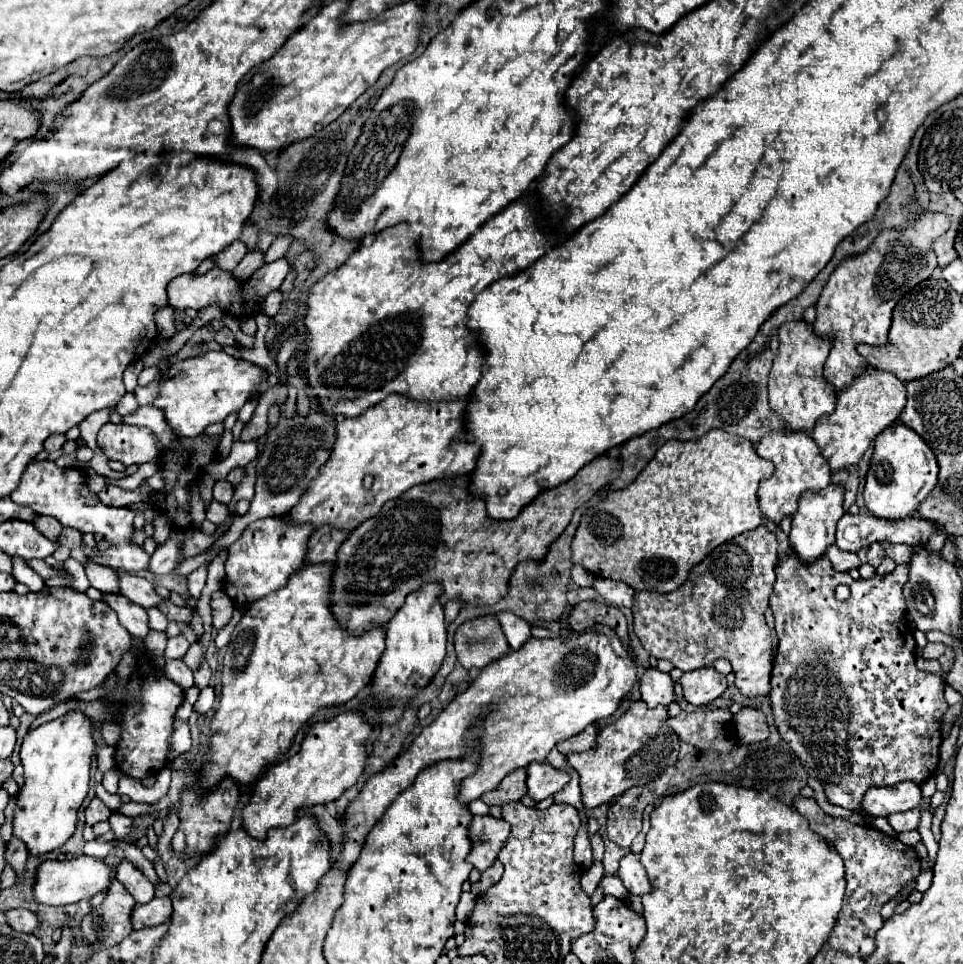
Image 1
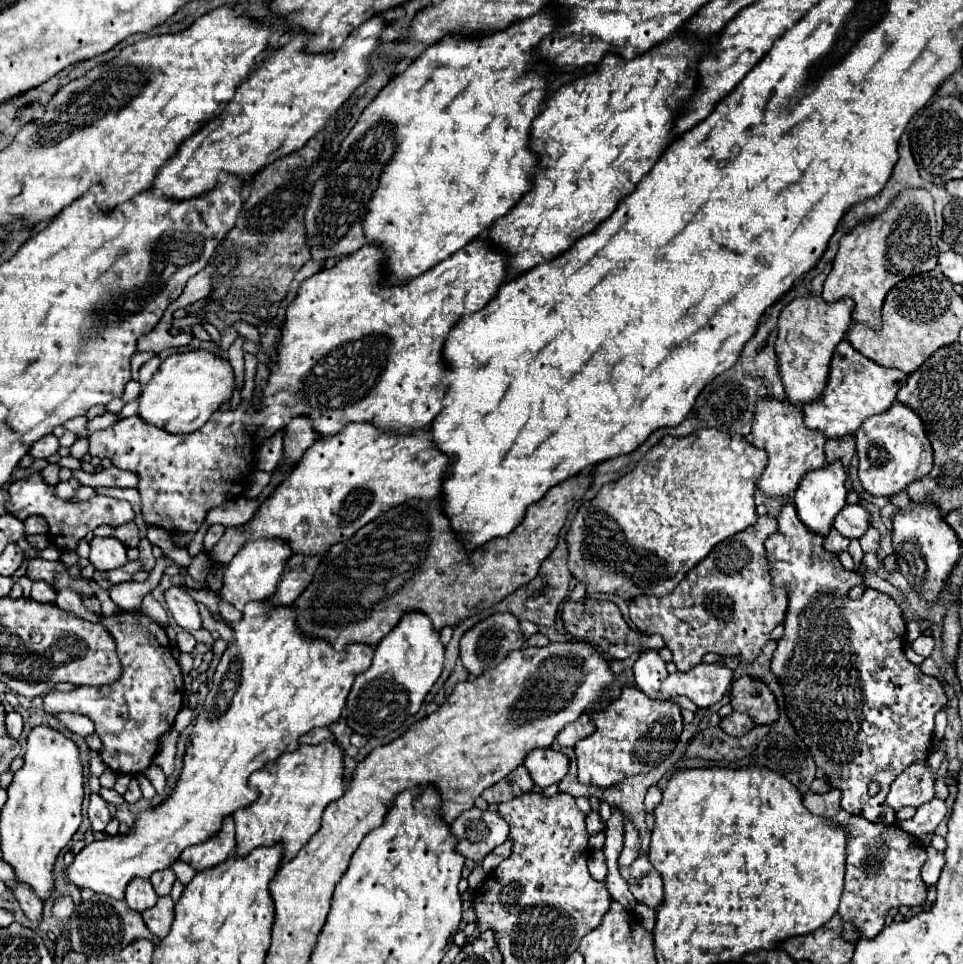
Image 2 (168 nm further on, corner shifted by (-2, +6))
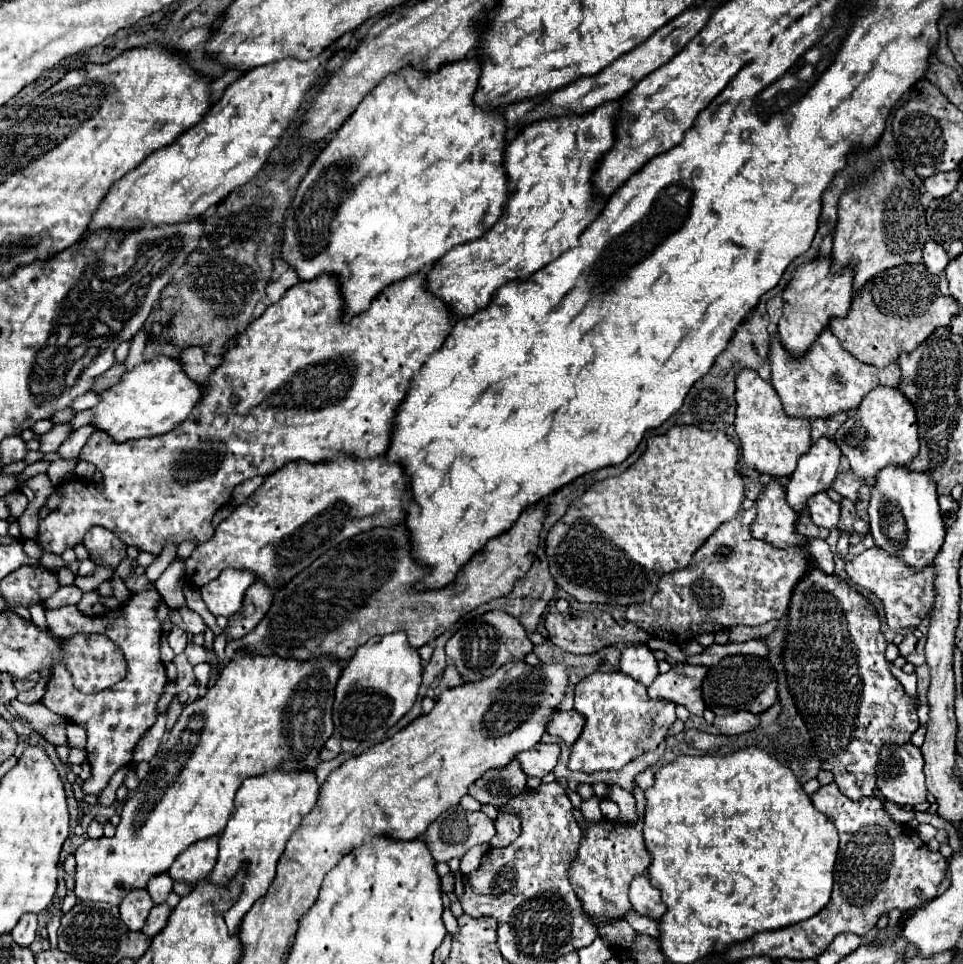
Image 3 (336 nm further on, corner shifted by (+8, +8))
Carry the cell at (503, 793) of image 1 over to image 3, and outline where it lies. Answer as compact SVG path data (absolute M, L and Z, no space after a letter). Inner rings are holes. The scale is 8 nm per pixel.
M513 759L509 765L501 769L485 771L471 787L469 795L479 803L489 803L493 807L507 805L513 797L521 795L527 787L527 775L521 771L519 761Z

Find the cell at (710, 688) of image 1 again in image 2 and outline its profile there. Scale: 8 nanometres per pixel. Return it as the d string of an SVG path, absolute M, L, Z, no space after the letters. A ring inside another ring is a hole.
M699 663L689 671L675 671L663 681L663 699L673 695L689 697L697 707L705 709L723 699L733 683L733 671L721 663Z

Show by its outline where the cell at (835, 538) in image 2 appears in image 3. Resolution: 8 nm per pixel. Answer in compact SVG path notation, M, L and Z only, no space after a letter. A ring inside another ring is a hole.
M799 513L799 519L795 523L795 531L799 535L803 535L803 537L819 537L819 539L827 539L829 537L829 531L813 525L807 513Z

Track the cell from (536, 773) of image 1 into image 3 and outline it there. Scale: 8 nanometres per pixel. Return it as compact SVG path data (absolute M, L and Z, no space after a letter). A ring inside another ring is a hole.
M537 743L533 749L529 751L521 751L517 753L517 759L521 763L521 769L525 771L525 775L529 777L545 777L547 773L553 771L553 767L557 765L559 759L559 745L547 745L547 743Z

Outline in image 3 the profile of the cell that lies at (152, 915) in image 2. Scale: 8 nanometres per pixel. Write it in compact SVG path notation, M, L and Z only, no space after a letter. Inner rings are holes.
M161 903L161 905L155 905L149 913L149 921L145 923L145 929L143 933L147 937L155 937L157 933L161 933L161 929L167 925L167 919L171 915L171 907L167 903Z

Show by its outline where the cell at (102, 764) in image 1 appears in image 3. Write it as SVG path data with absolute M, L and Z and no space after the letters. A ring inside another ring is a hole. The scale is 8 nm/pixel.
M73 723L67 725L67 741L69 741L71 749L85 749L85 743L87 743L85 729L79 725L73 725Z

